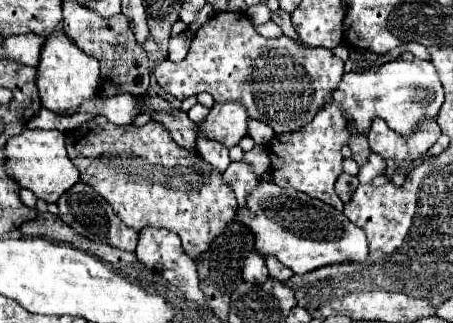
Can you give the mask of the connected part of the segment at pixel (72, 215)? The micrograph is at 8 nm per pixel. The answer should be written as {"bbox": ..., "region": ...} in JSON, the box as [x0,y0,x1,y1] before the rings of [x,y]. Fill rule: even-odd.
{"bbox":[57,183,139,251],"region":[[[77,183],[73,185],[69,191],[65,191],[61,195],[61,199],[57,201],[57,207],[61,211],[61,219],[73,227],[79,235],[87,237],[87,239],[93,239],[93,241],[101,241],[101,243],[107,243],[107,245],[113,245],[117,249],[123,249],[123,251],[135,251],[137,247],[137,241],[139,241],[139,233],[135,233],[135,229],[129,229],[111,209],[111,205],[99,195],[95,193],[89,185],[85,183]]]}

